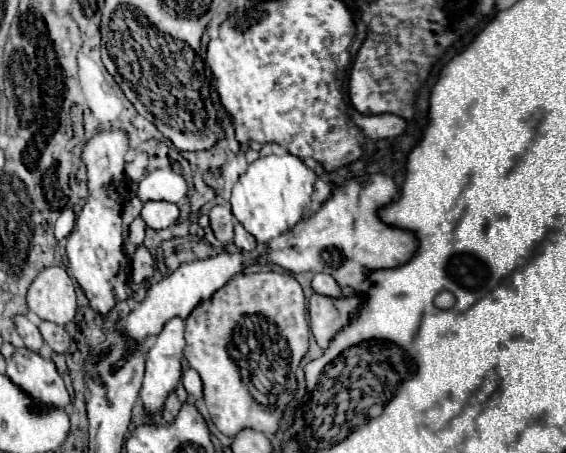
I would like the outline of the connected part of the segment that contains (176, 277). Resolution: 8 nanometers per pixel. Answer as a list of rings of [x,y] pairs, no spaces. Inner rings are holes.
[[[222,252],[218,256],[180,264],[172,274],[164,276],[160,282],[156,282],[148,288],[146,298],[124,320],[120,320],[118,330],[124,336],[128,336],[130,340],[134,340],[138,346],[144,346],[144,342],[148,338],[154,338],[156,334],[162,332],[162,328],[168,320],[172,320],[176,316],[186,318],[190,314],[190,310],[194,310],[194,306],[198,306],[198,302],[210,298],[226,282],[230,282],[234,276],[238,276],[242,272],[242,268],[248,264],[250,264],[250,260],[242,252],[234,252],[234,254]]]

